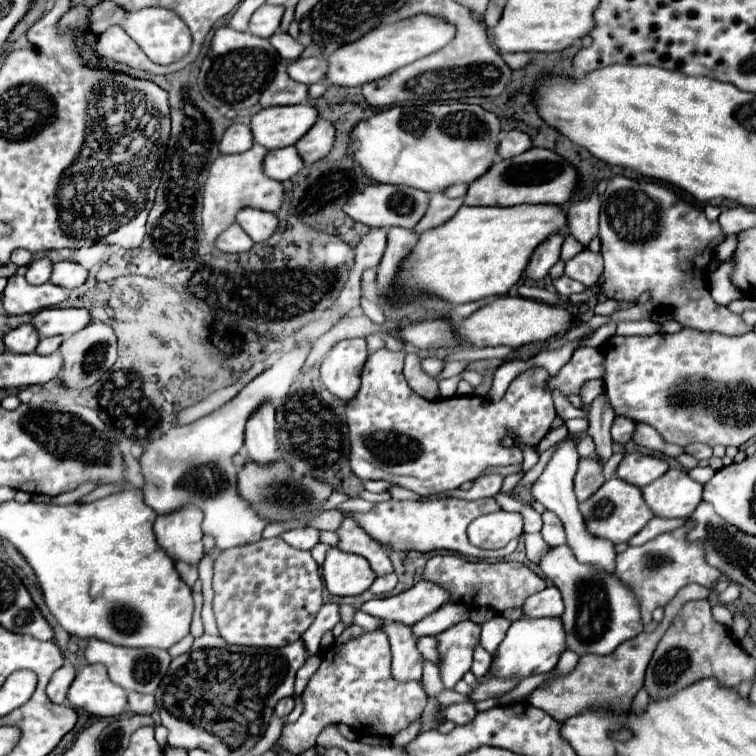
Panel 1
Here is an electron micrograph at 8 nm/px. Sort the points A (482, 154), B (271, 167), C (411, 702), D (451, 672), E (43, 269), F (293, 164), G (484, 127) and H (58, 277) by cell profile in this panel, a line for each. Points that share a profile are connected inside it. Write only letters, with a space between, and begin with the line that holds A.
A G
B F
C
D
E
H

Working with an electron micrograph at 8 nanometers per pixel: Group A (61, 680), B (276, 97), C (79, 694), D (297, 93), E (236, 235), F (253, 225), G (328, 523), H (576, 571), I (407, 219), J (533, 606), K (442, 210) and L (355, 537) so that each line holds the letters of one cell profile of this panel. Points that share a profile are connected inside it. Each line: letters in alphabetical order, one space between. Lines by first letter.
A
B D
C
E
F
G
H
I
J
K
L

